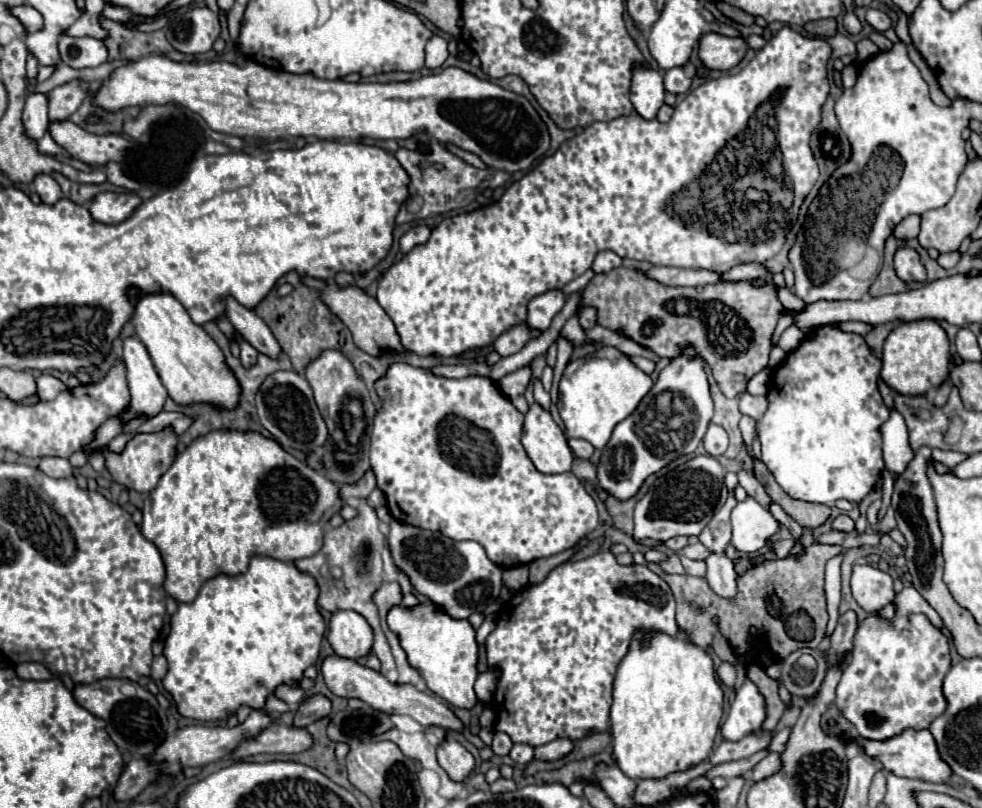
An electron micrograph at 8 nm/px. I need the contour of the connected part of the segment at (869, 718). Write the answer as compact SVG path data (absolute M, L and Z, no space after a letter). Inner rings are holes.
M879 614L857 624L851 662L835 690L835 706L855 726L859 738L889 740L905 728L923 730L947 708L943 678L951 668L949 638L927 616L911 614L909 628L895 630L891 620Z

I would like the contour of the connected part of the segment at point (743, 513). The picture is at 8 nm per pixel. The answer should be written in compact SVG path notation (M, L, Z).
M753 498L739 502L731 512L733 538L731 544L749 554L763 548L769 538L779 530L779 522Z

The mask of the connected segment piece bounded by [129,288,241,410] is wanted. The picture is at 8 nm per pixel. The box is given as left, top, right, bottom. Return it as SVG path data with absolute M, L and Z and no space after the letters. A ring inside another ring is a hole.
M129 288L129 296L135 302L135 310L131 316L135 334L145 344L169 396L177 404L213 402L223 406L225 410L233 410L241 396L239 382L225 364L219 346L199 324L189 318L181 302L169 292L141 294L137 288Z

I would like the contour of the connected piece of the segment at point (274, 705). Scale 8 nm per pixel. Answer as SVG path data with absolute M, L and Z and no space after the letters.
M271 694L271 696L267 696L267 700L265 700L265 712L283 714L283 712L289 712L289 706L287 706L283 700L279 700L279 698L275 698L275 696Z

